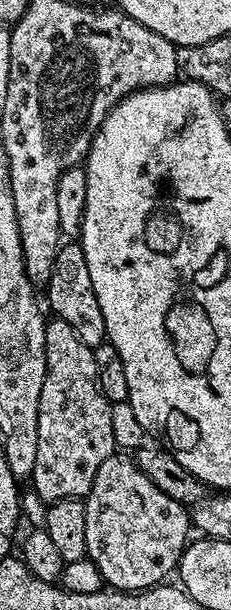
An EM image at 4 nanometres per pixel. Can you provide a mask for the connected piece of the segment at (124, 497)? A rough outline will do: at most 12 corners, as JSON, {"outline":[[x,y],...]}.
{"outline":[[130,454],[84,497],[87,557],[111,589],[175,571],[191,513]]}

